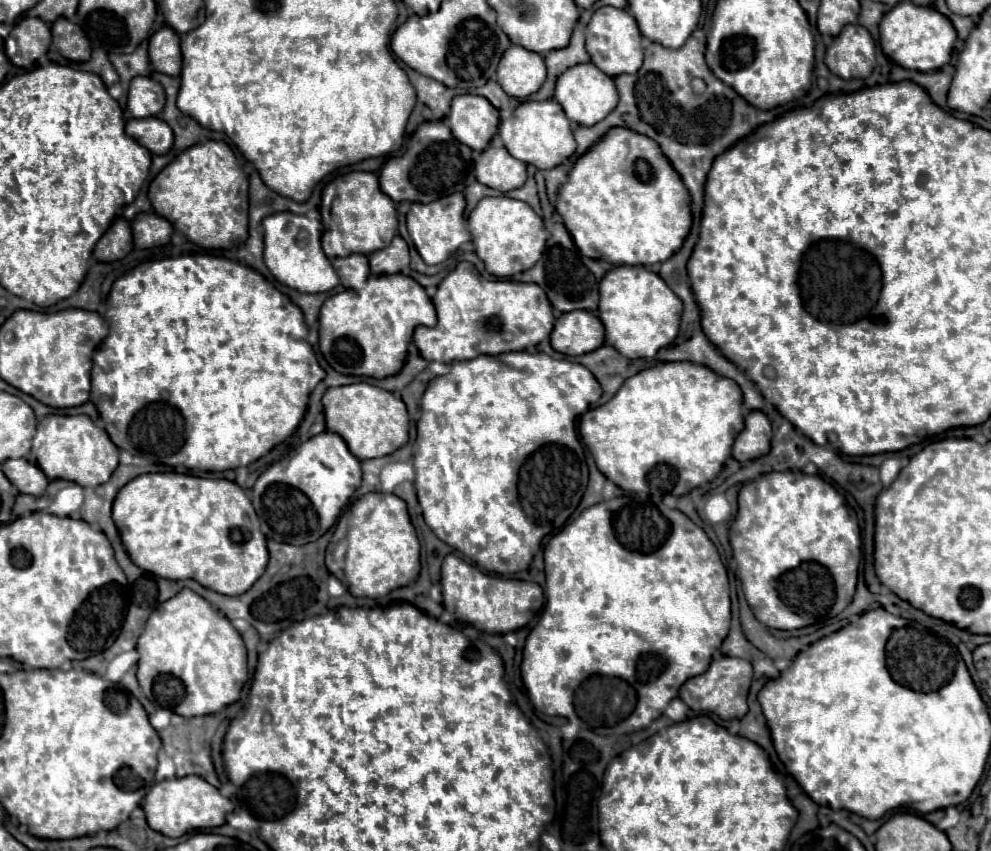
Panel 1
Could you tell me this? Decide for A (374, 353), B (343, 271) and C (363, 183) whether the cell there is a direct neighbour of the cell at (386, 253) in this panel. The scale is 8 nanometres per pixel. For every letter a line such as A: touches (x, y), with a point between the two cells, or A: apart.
A: touches (387, 273)
B: touches (368, 263)
C: touches (383, 247)

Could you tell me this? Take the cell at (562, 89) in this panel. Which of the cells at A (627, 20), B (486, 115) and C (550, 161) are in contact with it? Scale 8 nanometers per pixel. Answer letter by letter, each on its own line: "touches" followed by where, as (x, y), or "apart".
A: touches (600, 69)
B: apart
C: touches (563, 110)

